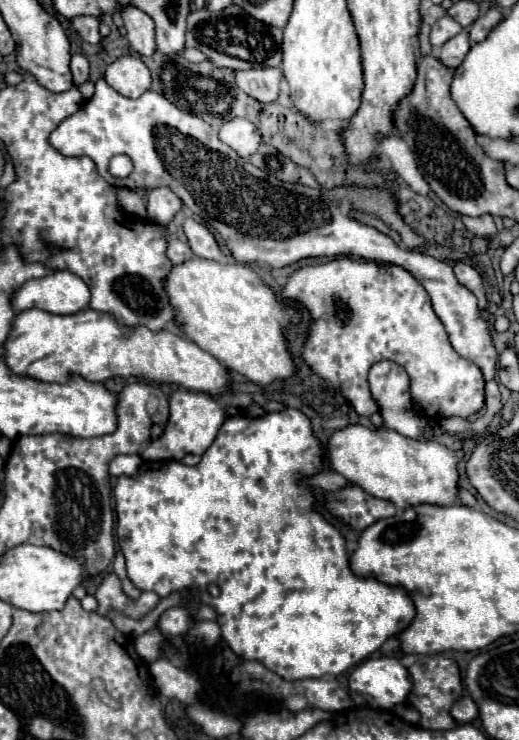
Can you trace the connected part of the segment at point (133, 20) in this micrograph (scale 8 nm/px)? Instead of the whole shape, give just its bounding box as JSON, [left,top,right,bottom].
[122,7,156,57]

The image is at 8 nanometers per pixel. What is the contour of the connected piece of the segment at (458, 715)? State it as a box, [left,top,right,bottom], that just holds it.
[450,695,478,723]

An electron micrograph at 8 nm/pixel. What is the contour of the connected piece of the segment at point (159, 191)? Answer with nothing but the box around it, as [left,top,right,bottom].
[148,187,182,225]

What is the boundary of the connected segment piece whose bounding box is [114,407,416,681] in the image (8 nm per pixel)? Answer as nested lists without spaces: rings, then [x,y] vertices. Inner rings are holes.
[[[284,409],[276,413],[266,413],[264,417],[248,417],[248,415],[234,415],[228,417],[226,423],[222,425],[216,441],[212,447],[202,455],[202,461],[194,467],[188,467],[180,461],[146,461],[136,475],[132,477],[118,477],[118,483],[114,487],[114,499],[116,499],[116,533],[118,533],[118,545],[120,551],[126,557],[126,569],[130,581],[140,589],[140,591],[154,591],[160,597],[168,597],[172,591],[182,593],[180,607],[170,607],[160,615],[158,627],[166,635],[184,635],[188,631],[188,599],[196,595],[202,605],[210,605],[216,611],[216,621],[222,629],[222,639],[230,645],[230,649],[250,661],[260,661],[286,681],[294,679],[312,679],[312,677],[322,677],[322,675],[340,675],[348,667],[358,665],[362,659],[366,659],[370,653],[378,651],[382,643],[390,637],[398,637],[414,619],[416,607],[414,601],[410,599],[408,591],[404,587],[394,587],[380,583],[376,579],[364,579],[352,573],[350,569],[350,555],[346,551],[346,539],[342,537],[340,529],[336,529],[332,523],[328,523],[316,509],[316,497],[306,483],[308,477],[320,473],[322,469],[322,445],[316,439],[312,431],[310,419],[298,411],[298,409]],[[210,583],[216,583],[220,587],[220,595],[212,597],[206,587]]]

